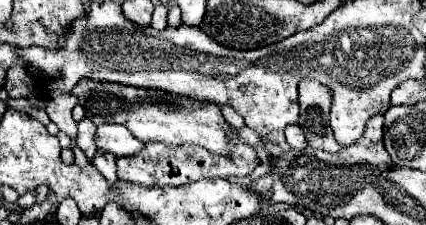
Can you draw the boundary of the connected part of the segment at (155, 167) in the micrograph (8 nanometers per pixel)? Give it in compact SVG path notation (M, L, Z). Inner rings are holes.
M232 134L230 148L232 148L232 156L224 158L196 146L168 148L166 144L160 144L160 142L148 142L146 148L136 156L118 158L118 178L134 184L148 184L148 186L180 186L180 184L196 182L200 178L228 178L228 176L252 174L252 170L258 166L256 150L244 144L236 134Z

